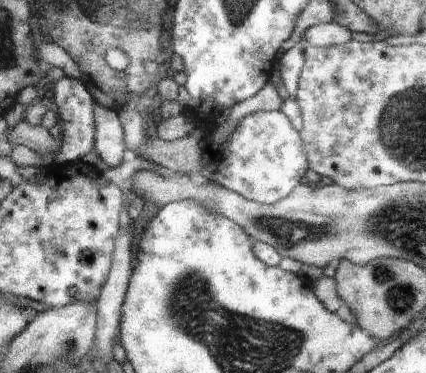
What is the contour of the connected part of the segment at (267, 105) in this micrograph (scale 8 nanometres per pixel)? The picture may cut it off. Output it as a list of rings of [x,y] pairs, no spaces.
[[[269,79],[268,83],[254,97],[234,104],[226,123],[236,125],[236,117],[246,117],[248,113],[254,113],[254,111],[280,110],[282,104],[283,101],[278,94],[278,89],[276,89],[276,83]]]

